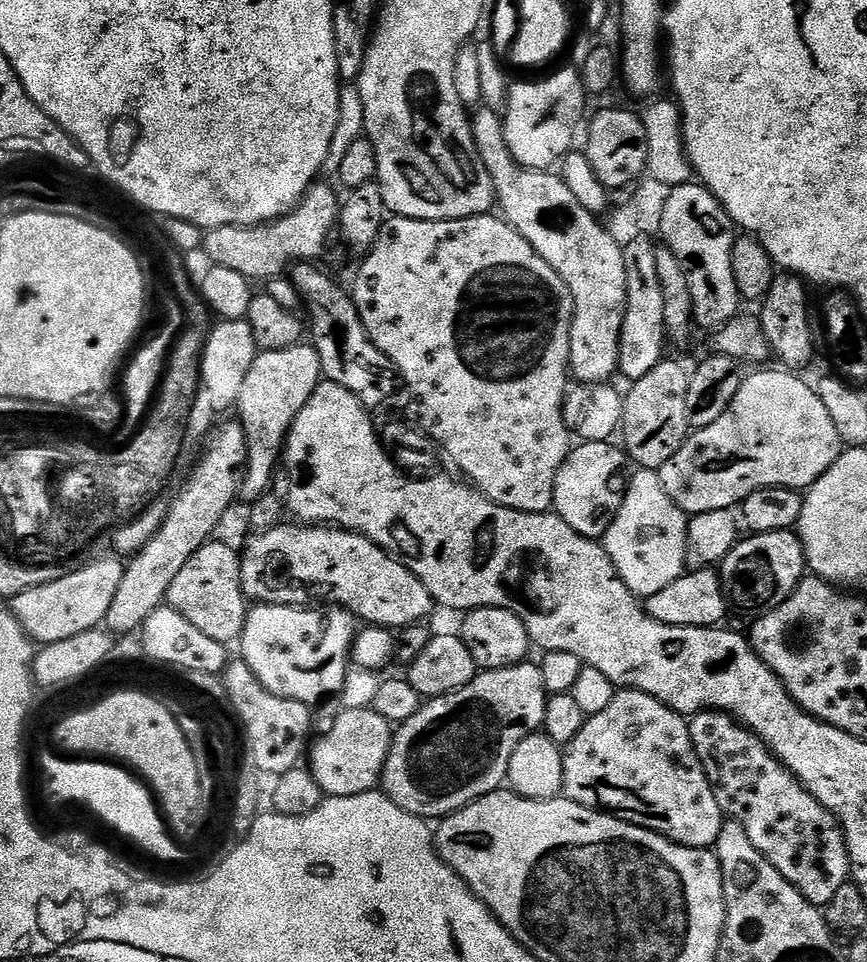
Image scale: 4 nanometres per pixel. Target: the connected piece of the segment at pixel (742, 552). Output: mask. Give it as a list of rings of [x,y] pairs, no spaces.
[[[795,531],[758,532],[741,539],[725,556],[718,568],[724,598],[733,609],[756,618],[771,608],[782,606],[806,576],[804,547]]]

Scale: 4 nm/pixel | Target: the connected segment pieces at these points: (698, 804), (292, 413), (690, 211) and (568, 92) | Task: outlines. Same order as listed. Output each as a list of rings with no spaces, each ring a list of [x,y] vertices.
[[[635,690],[617,691],[616,697],[612,699],[610,706],[606,706],[606,710],[602,710],[602,714],[594,714],[585,719],[584,725],[578,730],[577,736],[566,745],[563,753],[563,795],[567,799],[578,802],[587,808],[593,808],[596,812],[606,812],[610,816],[616,816],[627,824],[633,824],[651,832],[659,832],[661,836],[665,836],[665,838],[671,840],[674,844],[681,844],[687,848],[707,849],[711,849],[715,845],[718,834],[726,822],[724,811],[718,806],[718,798],[714,798],[714,790],[710,786],[710,782],[702,770],[702,762],[694,750],[694,742],[690,738],[690,730],[688,729],[688,720],[681,716],[679,712],[675,712],[674,709],[666,707],[662,702],[658,702],[658,698]]]
[[[297,342],[282,350],[261,351],[254,358],[246,380],[242,382],[242,390],[236,399],[235,411],[240,412],[238,422],[244,427],[244,434],[248,439],[248,466],[244,470],[239,495],[245,496],[248,502],[259,499],[269,491],[274,480],[274,473],[278,468],[278,449],[288,431],[288,425],[296,417],[296,411],[308,401],[310,394],[322,383],[322,373],[316,349],[308,342]]]
[[[687,182],[671,189],[662,214],[659,235],[663,243],[682,262],[686,282],[690,282],[692,318],[697,325],[719,330],[729,320],[737,319],[742,305],[738,282],[734,282],[732,247],[736,245],[732,220],[726,210],[699,182]]]
[[[575,67],[564,68],[533,84],[513,83],[508,90],[502,121],[506,146],[517,163],[535,170],[548,170],[553,167],[551,164],[559,165],[573,147],[572,135],[576,132],[576,119],[584,108],[584,99],[586,93]]]

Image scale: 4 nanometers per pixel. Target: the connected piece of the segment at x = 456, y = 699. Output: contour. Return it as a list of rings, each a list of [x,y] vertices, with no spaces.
[[[536,662],[484,670],[456,692],[431,697],[421,703],[411,718],[395,729],[384,763],[384,795],[389,796],[402,810],[415,816],[443,818],[497,791],[507,781],[510,758],[514,750],[518,750],[518,742],[543,729],[548,700],[548,691],[542,682],[542,670]]]

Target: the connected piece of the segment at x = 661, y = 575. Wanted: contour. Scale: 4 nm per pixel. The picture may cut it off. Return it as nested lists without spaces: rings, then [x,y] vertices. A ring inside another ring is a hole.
[[[636,470],[636,473],[631,473],[630,479],[626,484],[626,491],[624,493],[624,501],[622,502],[622,506],[618,510],[618,514],[614,518],[614,522],[610,526],[610,530],[608,533],[603,536],[602,543],[604,549],[610,554],[610,558],[614,562],[614,566],[616,567],[616,574],[620,577],[620,581],[625,584],[626,587],[629,588],[635,596],[638,598],[647,598],[653,596],[654,594],[658,594],[658,590],[664,589],[666,586],[670,586],[670,582],[674,582],[678,577],[684,575],[686,571],[685,562],[686,562],[686,552],[687,552],[687,526],[689,522],[690,516],[689,513],[683,512],[677,506],[674,501],[668,497],[666,494],[666,490],[662,486],[662,482],[660,481],[660,473],[656,470]]]

